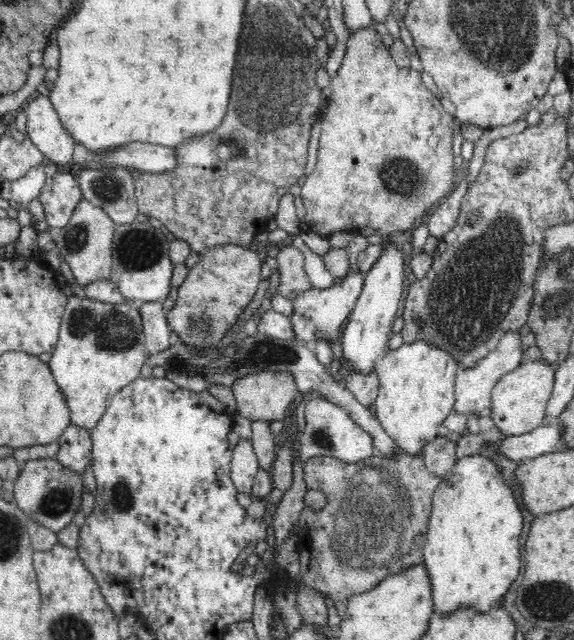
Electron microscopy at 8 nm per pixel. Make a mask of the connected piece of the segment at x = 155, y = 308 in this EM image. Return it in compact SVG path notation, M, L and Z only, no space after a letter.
M161 302L137 304L141 316L145 349L149 355L157 354L170 346L171 331L166 320L166 310Z

